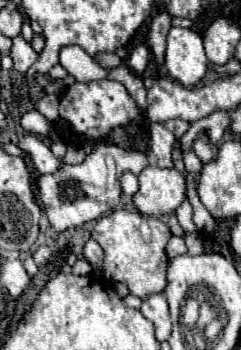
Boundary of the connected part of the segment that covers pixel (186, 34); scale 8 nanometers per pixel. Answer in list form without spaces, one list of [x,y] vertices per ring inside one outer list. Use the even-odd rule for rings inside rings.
[[[172,26],[166,40],[164,66],[168,74],[182,86],[198,84],[208,70],[202,38],[190,28]]]

